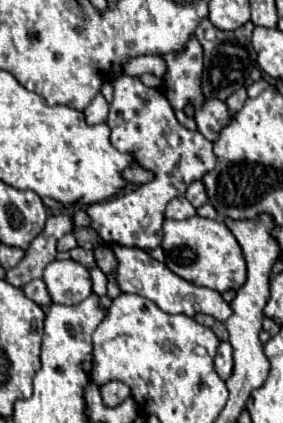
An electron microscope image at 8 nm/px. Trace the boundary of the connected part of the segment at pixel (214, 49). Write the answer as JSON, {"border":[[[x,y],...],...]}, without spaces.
{"border":[[[203,19],[203,23],[197,27],[195,37],[199,39],[203,47],[203,75],[201,75],[201,91],[205,99],[221,99],[225,101],[231,93],[243,87],[245,79],[249,77],[251,69],[255,67],[257,53],[251,47],[251,31],[253,25],[245,23],[237,31],[221,31],[209,23],[209,19]]]}

